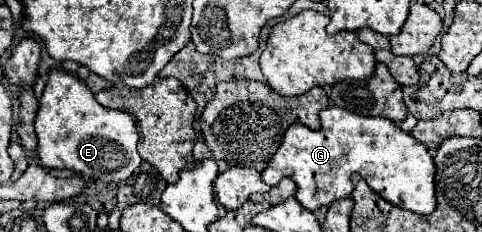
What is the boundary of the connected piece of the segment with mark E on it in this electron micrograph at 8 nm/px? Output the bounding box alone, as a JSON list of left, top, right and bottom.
[35,69,139,181]

